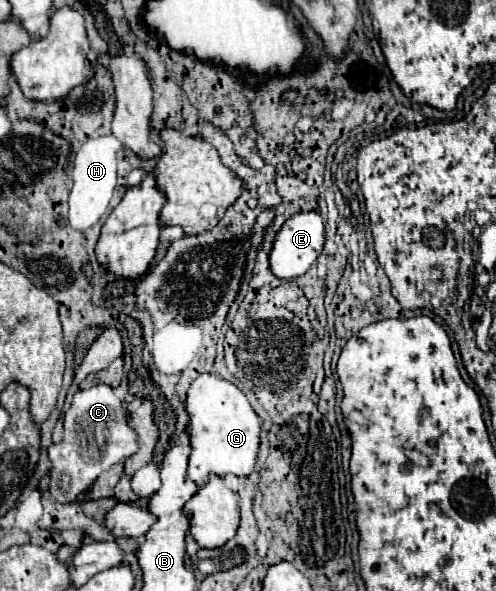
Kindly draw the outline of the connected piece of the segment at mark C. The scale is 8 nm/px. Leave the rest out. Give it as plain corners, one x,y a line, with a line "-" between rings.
95,385
77,391
65,413
63,441
49,447
49,459
53,463
49,495
59,503
73,503
75,497
87,491
105,469
131,457
137,449
139,435
131,427
131,417
125,413
123,399
115,395
113,387

